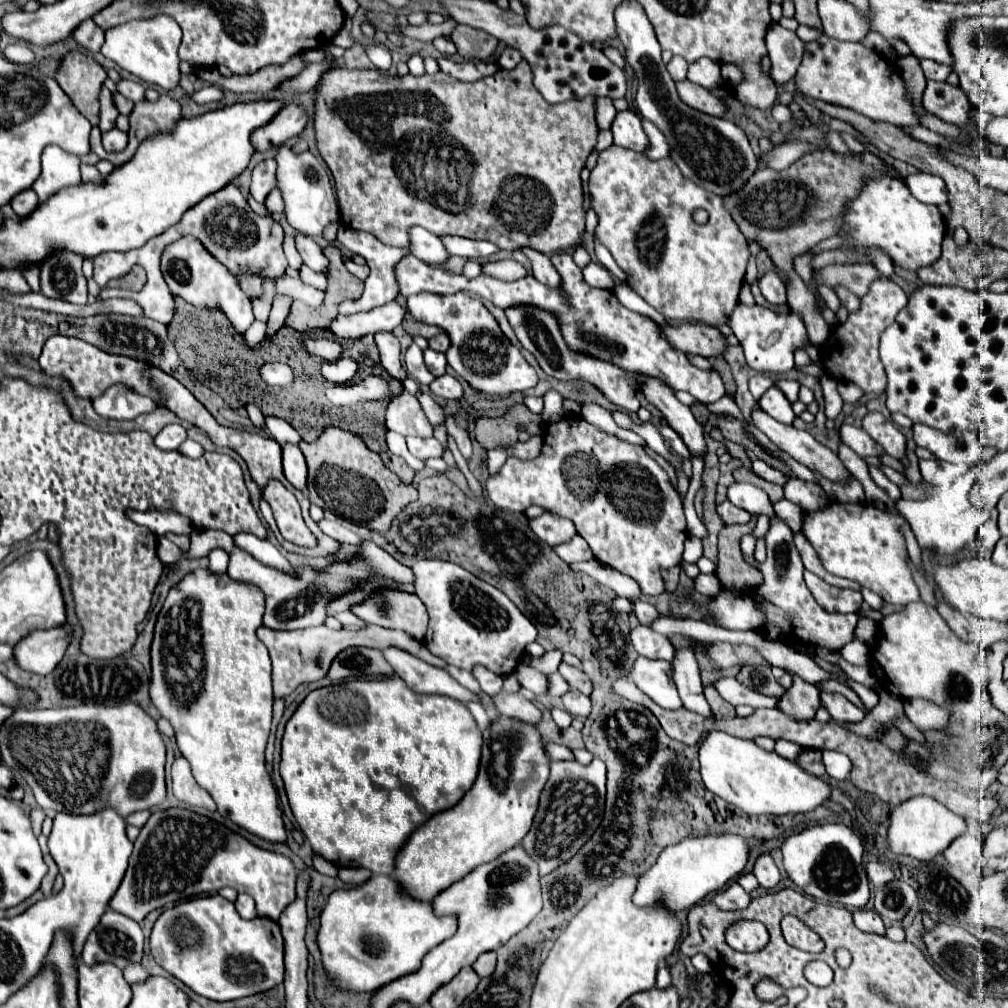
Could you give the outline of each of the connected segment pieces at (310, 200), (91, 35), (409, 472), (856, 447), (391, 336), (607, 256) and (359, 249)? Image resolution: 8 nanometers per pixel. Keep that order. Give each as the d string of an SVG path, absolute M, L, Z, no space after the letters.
M280 146L276 154L278 162L278 188L284 194L284 212L292 228L306 236L320 236L328 224L342 224L340 208L334 194L334 186L330 182L328 166L314 158L310 152L294 154L288 146Z
M84 20L78 30L74 30L72 38L78 42L78 46L90 50L90 52L98 52L104 44L104 30L100 26L96 26L92 20Z
M389 451L383 452L380 457L385 466L395 473L404 484L409 485L412 483L415 473L402 458L391 454Z
M842 424L840 428L840 438L862 458L868 458L868 456L882 456L886 454L882 450L882 446L878 442L874 442L862 428L856 428L856 426L850 426L850 424Z
M376 332L374 334L376 338L376 346L378 346L378 352L380 352L380 364L384 366L384 370L392 376L392 378L398 378L400 382L406 380L406 370L402 366L402 348L400 348L400 340L396 338L394 332Z
M594 236L594 246L596 246L596 256L598 256L598 262L606 268L606 270L610 270L610 274L620 282L624 282L626 280L626 276L624 276L624 272L618 268L618 264L614 262L614 258L612 258L612 254L604 248L604 244Z
M342 226L338 230L338 242L352 250L354 254L360 254L362 258L366 258L366 264L370 266L370 276L366 278L366 288L364 288L364 294L360 300L356 302L342 302L338 306L338 312L340 314L356 314L356 312L364 312L364 310L372 310L374 306L382 306L390 300L396 298L398 294L398 284L394 284L394 266L400 262L400 258L404 258L406 254L410 254L406 248L394 248L394 246L386 246L382 242L378 242L378 238L374 238L372 234L368 232L358 232L358 230L350 230L348 226Z

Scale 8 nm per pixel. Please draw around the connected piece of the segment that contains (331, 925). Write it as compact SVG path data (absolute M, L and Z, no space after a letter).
M372 876L370 882L354 890L330 894L320 916L316 944L322 956L326 982L336 990L372 992L386 982L414 972L422 956L456 932L450 916L438 918L428 902L416 902L398 894L398 884L390 876Z

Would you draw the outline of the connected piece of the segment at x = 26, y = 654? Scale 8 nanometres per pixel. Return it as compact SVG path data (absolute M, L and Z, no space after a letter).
M66 626L30 632L14 646L14 662L28 672L50 674L62 660L66 646L68 646Z

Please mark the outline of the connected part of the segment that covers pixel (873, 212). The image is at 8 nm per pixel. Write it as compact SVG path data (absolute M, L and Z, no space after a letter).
M878 178L868 180L860 196L846 208L846 220L840 236L850 238L846 246L866 248L880 246L892 258L908 270L932 264L940 256L942 238L946 234L946 222L938 206L918 202L902 180Z

